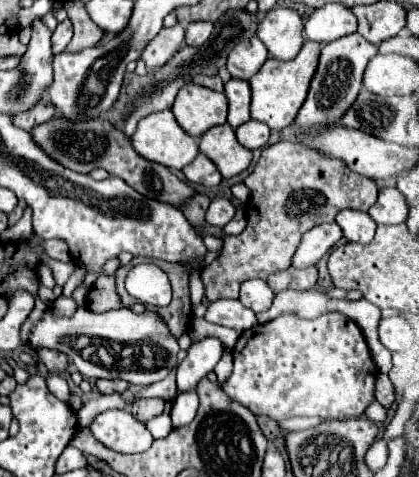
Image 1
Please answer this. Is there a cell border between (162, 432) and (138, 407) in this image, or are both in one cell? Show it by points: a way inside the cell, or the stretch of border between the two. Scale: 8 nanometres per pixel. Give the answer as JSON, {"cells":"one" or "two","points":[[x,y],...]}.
{"cells":"two","points":[[146,423],[152,420],[152,418],[155,418],[156,416],[165,413]]}

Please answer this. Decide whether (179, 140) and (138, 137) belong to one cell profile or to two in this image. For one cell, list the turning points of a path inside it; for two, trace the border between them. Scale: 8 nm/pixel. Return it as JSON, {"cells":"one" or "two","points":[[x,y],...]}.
{"cells":"one","points":[[158,134]]}

